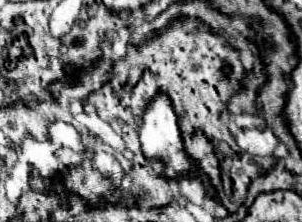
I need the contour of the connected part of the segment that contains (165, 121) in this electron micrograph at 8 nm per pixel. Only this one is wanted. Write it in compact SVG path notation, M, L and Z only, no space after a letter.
M157 94L143 112L141 144L147 158L159 158L165 164L165 176L181 178L187 172L197 174L185 152L181 150L181 136L177 116L165 94Z

